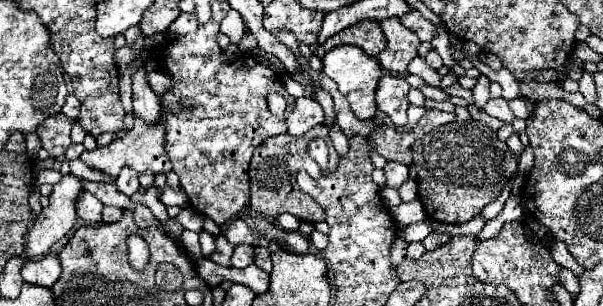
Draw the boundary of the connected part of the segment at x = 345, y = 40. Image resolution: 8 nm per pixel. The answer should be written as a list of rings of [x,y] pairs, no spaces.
[[[365,20],[365,22],[359,22],[355,26],[349,26],[345,30],[341,30],[339,34],[327,38],[325,44],[317,46],[313,50],[313,54],[317,58],[323,58],[331,48],[335,46],[341,46],[341,44],[353,44],[353,46],[359,46],[363,48],[369,56],[377,56],[377,52],[381,52],[387,44],[381,28],[379,28],[379,22],[375,20]]]

